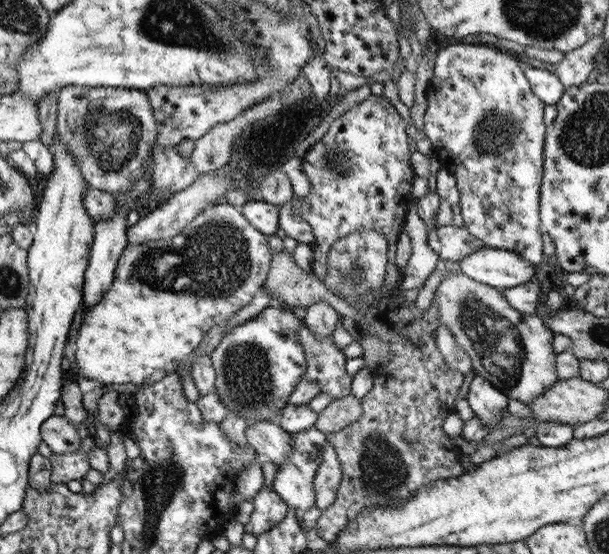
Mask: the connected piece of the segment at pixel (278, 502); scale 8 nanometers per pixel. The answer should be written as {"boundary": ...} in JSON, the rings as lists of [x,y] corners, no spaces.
{"boundary":[[[261,488],[253,496],[251,504],[253,512],[249,516],[249,522],[244,525],[244,532],[256,538],[267,533],[271,527],[277,525],[287,515],[287,505],[273,490],[267,488]]]}

